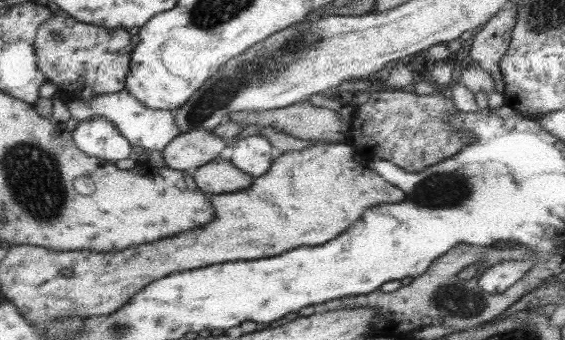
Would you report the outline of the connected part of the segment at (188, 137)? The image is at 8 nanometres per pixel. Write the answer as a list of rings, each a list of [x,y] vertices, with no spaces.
[[[206,130],[180,132],[162,150],[166,166],[176,171],[189,172],[192,167],[200,167],[218,158],[226,142]]]

